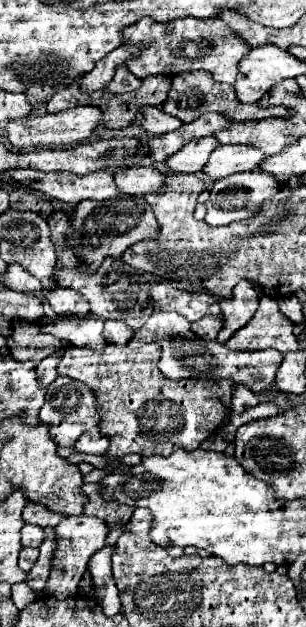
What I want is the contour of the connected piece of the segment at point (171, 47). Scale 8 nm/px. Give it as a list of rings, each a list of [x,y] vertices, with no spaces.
[[[192,16],[170,22],[154,22],[152,18],[140,18],[132,28],[126,28],[124,42],[148,44],[148,50],[140,58],[126,62],[128,70],[138,78],[146,78],[150,74],[174,76],[176,72],[206,70],[212,74],[214,80],[224,84],[234,84],[238,76],[240,58],[244,58],[246,52],[250,50],[246,40],[240,40],[236,32],[232,32],[220,18],[196,20]]]

